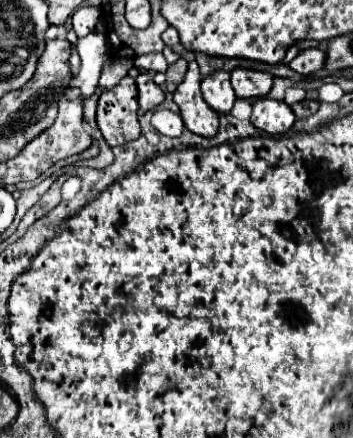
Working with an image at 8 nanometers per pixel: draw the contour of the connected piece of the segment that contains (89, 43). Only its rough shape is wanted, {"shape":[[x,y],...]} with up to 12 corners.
{"shape":[[106,32],[78,38],[80,72],[70,86],[82,98],[98,86],[100,68],[110,58]]}

